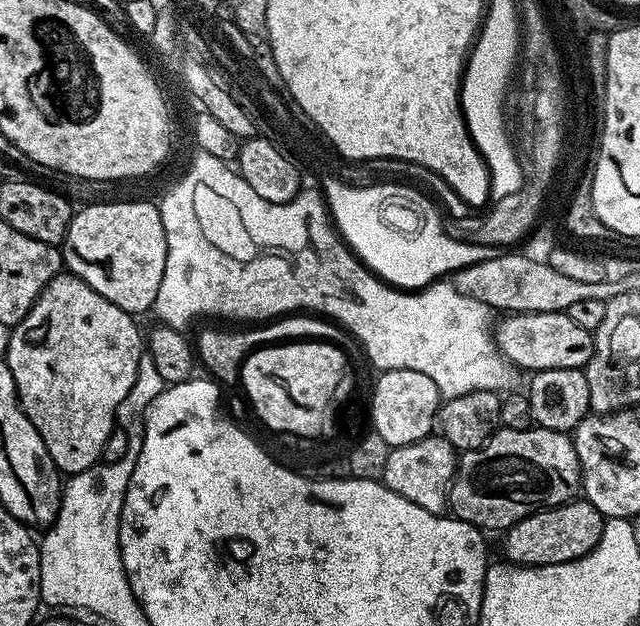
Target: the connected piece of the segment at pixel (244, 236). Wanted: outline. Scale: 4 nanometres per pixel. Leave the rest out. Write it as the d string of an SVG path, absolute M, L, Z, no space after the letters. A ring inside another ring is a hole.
M204 153L195 155L193 164L189 167L189 172L162 199L159 199L161 220L167 237L167 265L163 273L163 281L159 285L159 293L155 297L151 311L152 314L155 313L161 318L159 320L164 326L185 329L185 326L192 321L193 315L197 315L196 317L204 317L211 313L269 315L269 311L287 313L287 309L290 308L321 307L321 311L329 311L333 315L337 315L337 320L341 323L342 328L345 328L348 334L350 331L361 341L361 347L365 350L364 358L369 363L377 360L377 363L384 364L385 367L416 367L417 370L427 373L427 377L431 377L431 381L435 381L435 385L441 391L442 396L445 397L462 395L472 391L500 392L502 390L501 363L503 364L503 356L497 349L497 340L491 327L489 331L490 307L475 301L471 297L463 297L461 293L454 289L452 282L449 281L434 281L428 287L417 290L398 289L382 281L353 254L345 240L341 238L336 226L331 222L326 200L320 190L308 191L308 189L302 189L297 192L297 196L290 203L263 201L263 197L259 197L259 193L255 193L255 189L251 189L251 185L247 185L245 178L234 170L228 162Z

